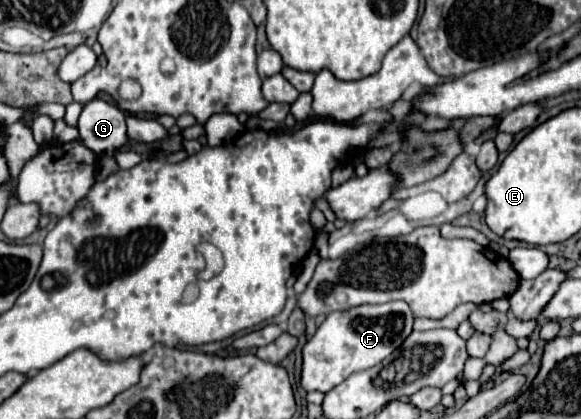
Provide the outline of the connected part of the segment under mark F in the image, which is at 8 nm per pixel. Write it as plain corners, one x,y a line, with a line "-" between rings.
403,301
381,305
359,305
347,311
333,311
319,325
315,335
303,347
301,387
305,391
327,393
349,375
371,369
389,357
413,331
413,311

